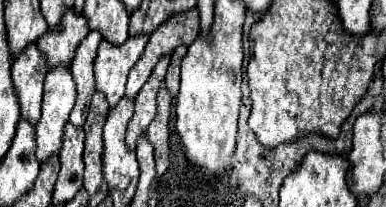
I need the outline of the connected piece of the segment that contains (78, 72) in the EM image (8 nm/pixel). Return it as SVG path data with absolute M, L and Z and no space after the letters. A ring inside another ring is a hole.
M90 31L84 39L82 45L78 45L78 53L74 55L72 61L72 75L76 79L76 105L70 113L70 123L82 127L86 121L86 113L90 107L90 99L94 95L94 57L98 51L98 45L102 41L102 33Z

